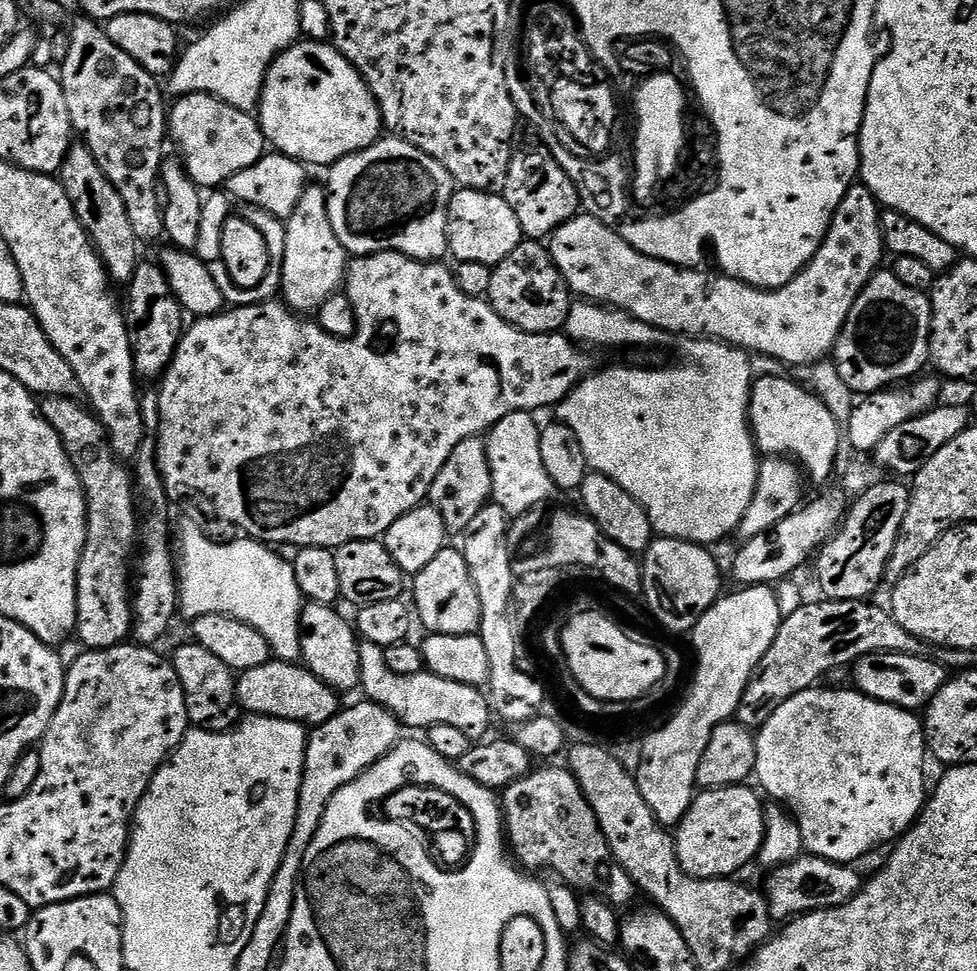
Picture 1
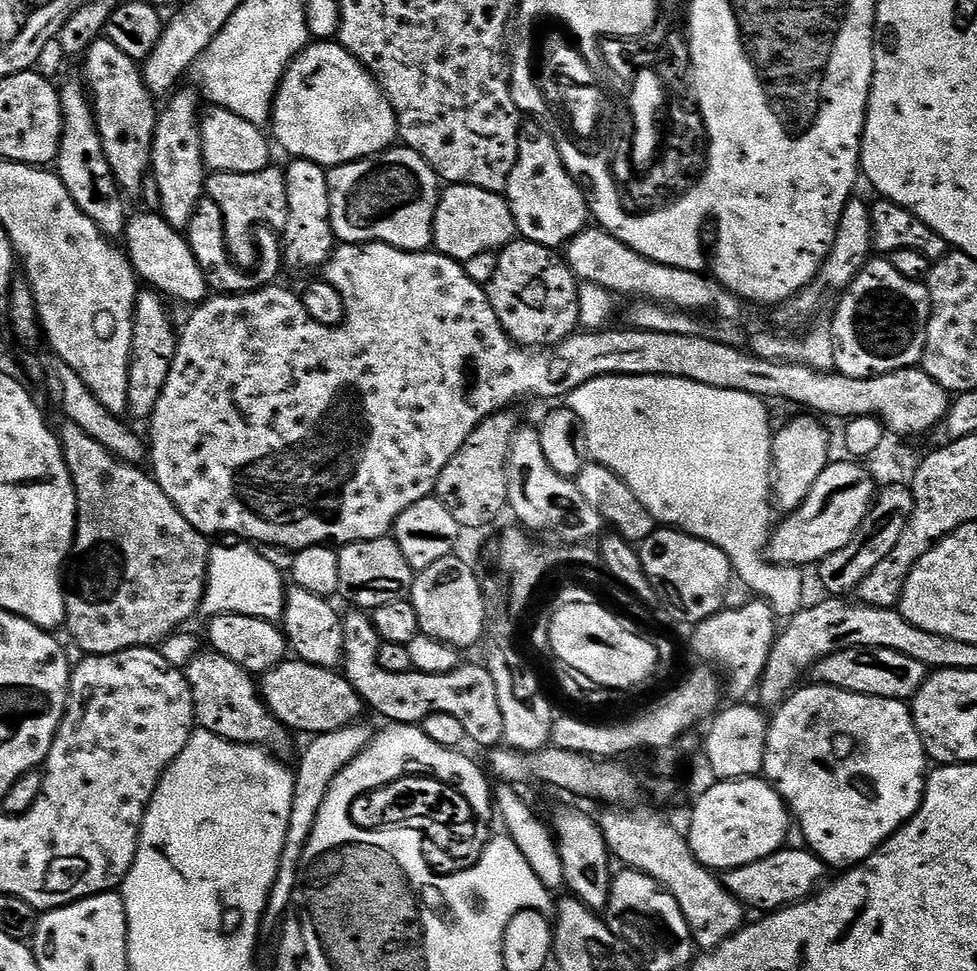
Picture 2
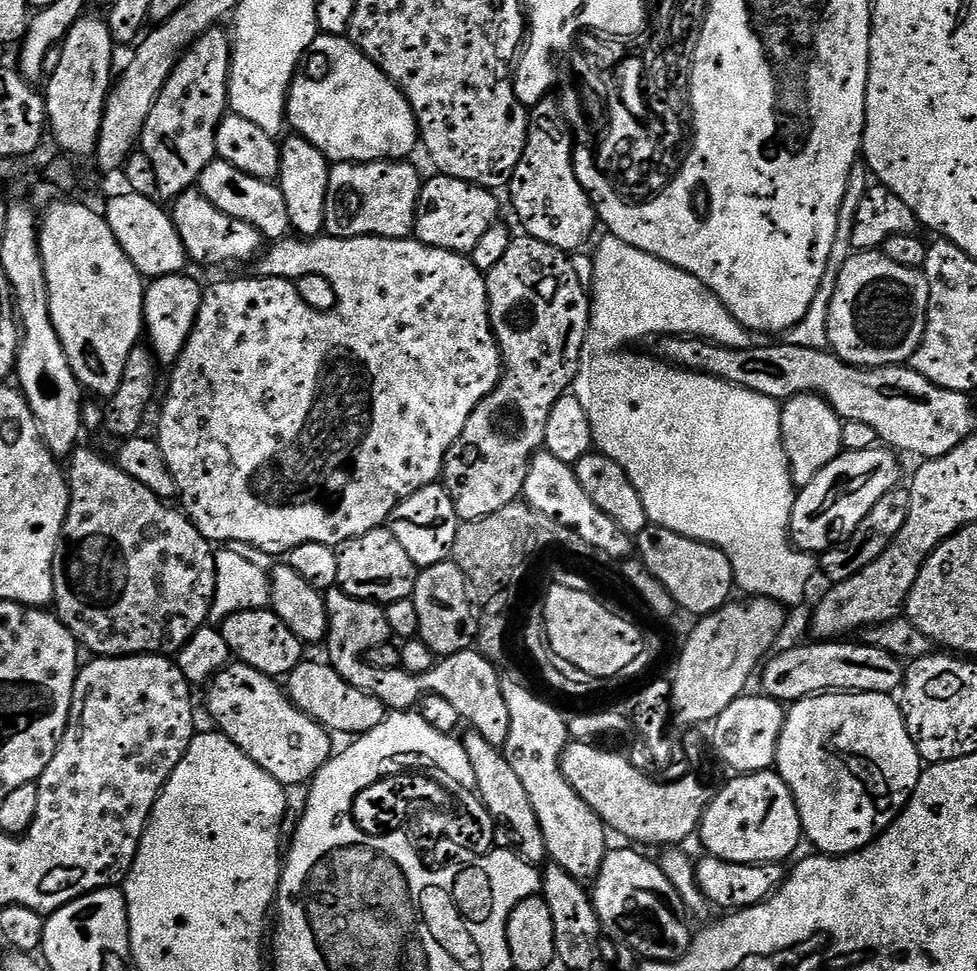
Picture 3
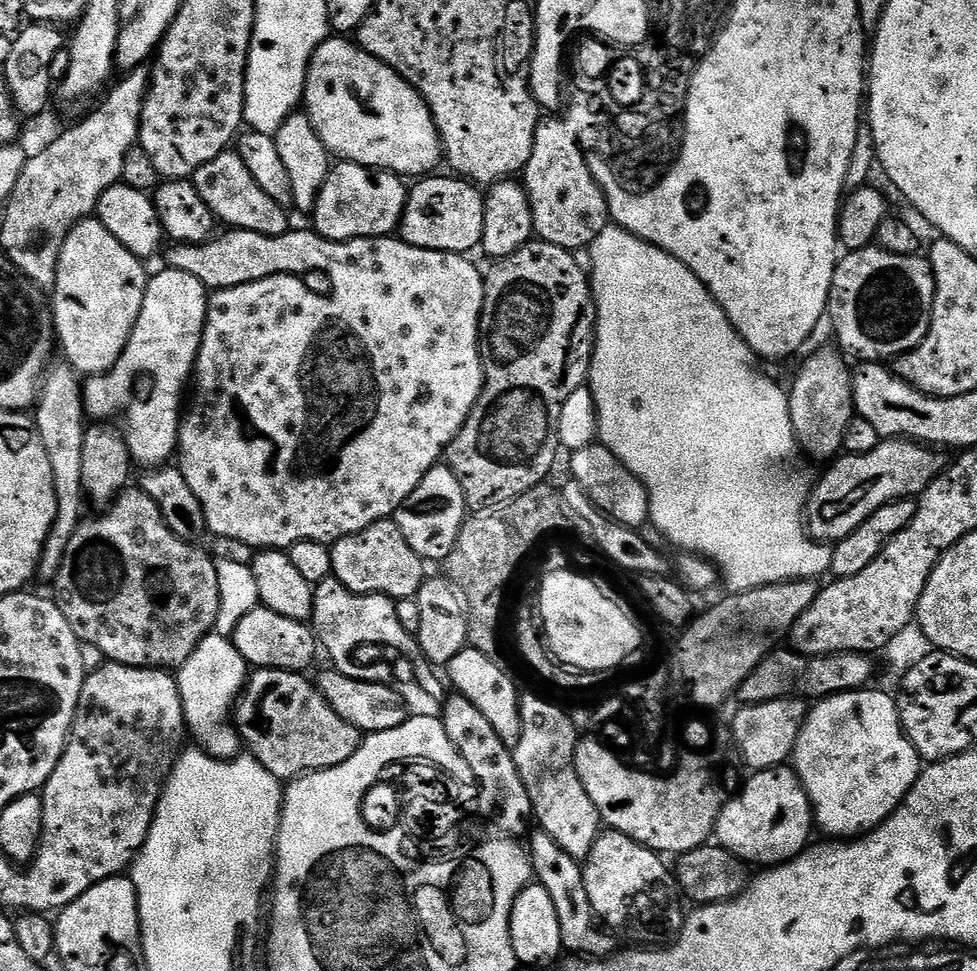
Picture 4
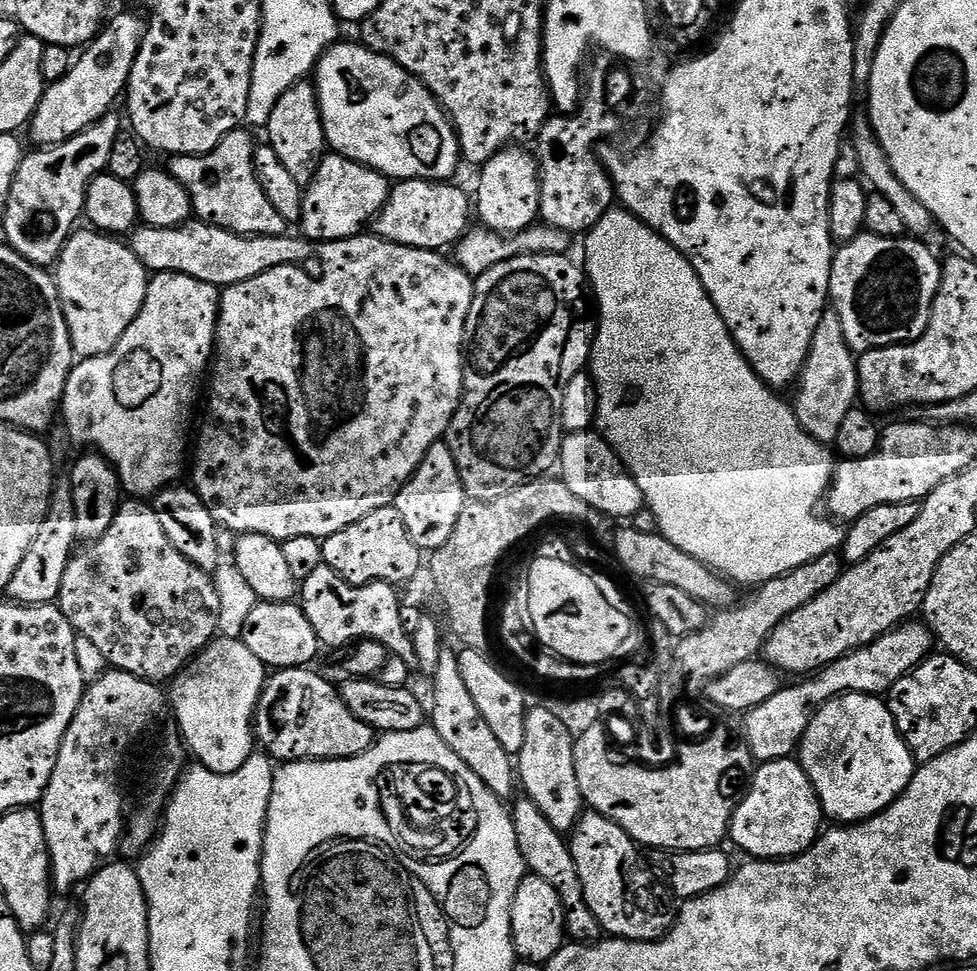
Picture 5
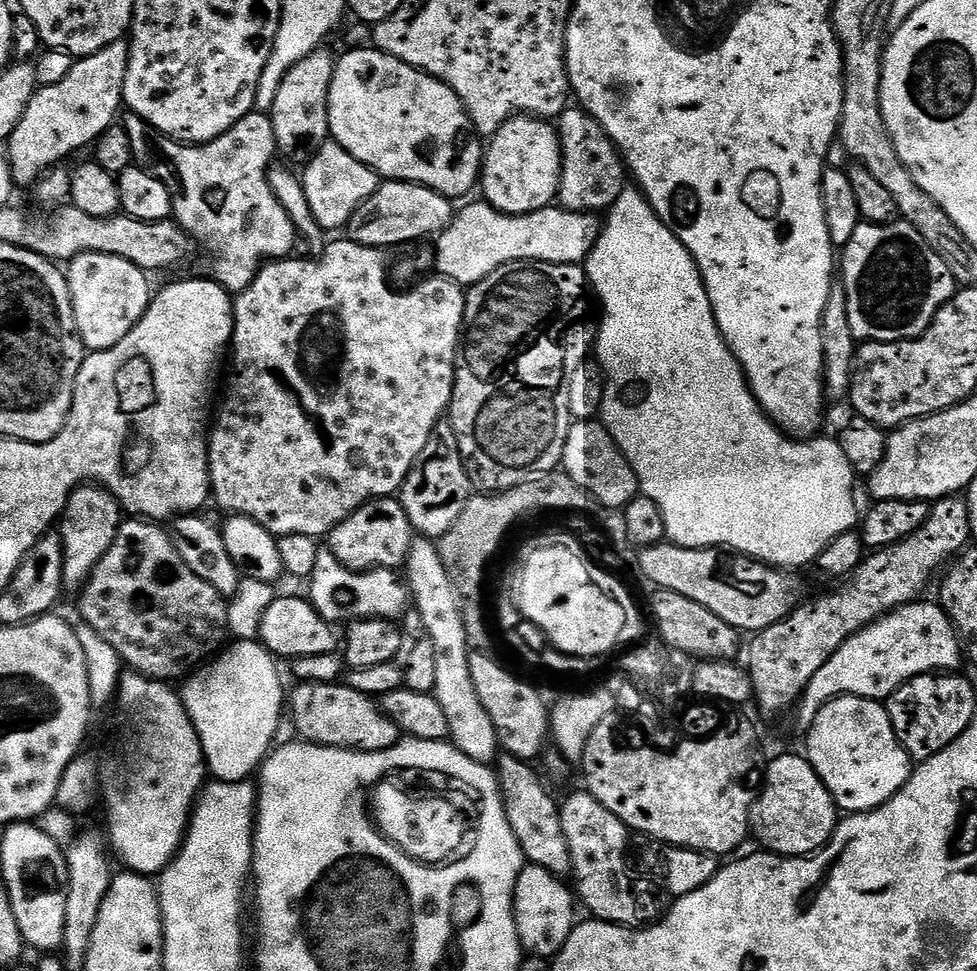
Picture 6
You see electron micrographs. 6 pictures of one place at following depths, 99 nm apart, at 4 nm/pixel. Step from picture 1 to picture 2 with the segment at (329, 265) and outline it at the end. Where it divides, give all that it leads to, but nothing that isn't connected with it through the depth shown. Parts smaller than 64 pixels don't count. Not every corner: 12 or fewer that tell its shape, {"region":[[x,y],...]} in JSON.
{"region":[[309,160],[283,169],[288,217],[282,260],[323,269],[338,241],[328,172]]}

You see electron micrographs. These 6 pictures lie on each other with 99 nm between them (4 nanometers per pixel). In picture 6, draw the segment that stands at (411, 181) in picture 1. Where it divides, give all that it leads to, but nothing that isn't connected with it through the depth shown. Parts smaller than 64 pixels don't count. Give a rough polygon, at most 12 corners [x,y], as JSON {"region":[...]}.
{"region":[[335,142],[303,168],[310,210],[343,229],[378,187],[376,173]]}

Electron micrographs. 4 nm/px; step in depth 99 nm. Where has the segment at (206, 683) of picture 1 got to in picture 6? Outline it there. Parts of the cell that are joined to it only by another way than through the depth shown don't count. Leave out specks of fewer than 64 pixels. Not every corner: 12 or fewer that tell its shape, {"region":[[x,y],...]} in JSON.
{"region":[[297,683],[301,741],[381,752],[398,727],[347,683]]}

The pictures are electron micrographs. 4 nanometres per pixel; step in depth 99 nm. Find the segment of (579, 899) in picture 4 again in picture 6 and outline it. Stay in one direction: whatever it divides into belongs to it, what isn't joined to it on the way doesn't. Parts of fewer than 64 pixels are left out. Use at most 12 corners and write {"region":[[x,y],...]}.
{"region":[[529,761],[494,764],[525,861],[564,878],[572,863],[558,804]]}

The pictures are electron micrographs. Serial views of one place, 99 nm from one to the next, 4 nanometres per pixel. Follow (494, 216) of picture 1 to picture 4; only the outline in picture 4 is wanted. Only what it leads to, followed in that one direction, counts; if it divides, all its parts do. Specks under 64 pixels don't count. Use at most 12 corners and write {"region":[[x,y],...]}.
{"region":[[455,175],[415,181],[399,239],[439,252],[481,247],[484,196]]}

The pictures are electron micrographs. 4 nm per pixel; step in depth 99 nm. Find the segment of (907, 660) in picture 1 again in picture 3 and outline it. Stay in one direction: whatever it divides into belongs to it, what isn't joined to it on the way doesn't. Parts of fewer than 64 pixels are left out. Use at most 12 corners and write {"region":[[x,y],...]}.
{"region":[[863,642],[777,651],[759,673],[781,702],[896,694],[906,668]]}

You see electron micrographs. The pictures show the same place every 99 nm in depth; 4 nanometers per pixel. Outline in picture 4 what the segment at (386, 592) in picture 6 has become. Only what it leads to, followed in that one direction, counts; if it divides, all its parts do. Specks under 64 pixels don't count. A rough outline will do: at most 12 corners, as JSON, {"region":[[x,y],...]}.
{"region":[[331,576],[313,587],[311,627],[337,671],[388,684],[391,667],[358,664],[362,645],[396,651],[415,687],[448,690],[386,595]]}

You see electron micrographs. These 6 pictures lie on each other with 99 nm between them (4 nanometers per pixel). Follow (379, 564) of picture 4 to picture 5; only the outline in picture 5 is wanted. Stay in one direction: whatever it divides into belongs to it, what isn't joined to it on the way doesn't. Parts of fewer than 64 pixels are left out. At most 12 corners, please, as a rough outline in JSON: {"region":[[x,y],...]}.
{"region":[[395,506],[330,534],[324,564],[354,588],[402,586],[422,550]]}

